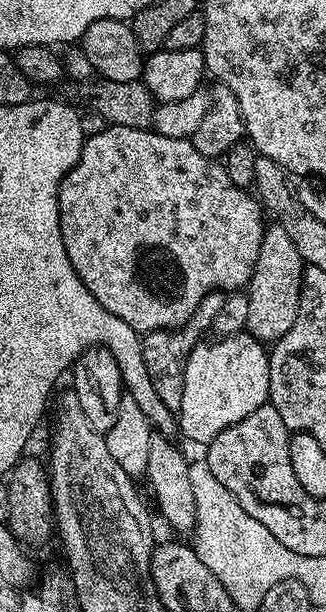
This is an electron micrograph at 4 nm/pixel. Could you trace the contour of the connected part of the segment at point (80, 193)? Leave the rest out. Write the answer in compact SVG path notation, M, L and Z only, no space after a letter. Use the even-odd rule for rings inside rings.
M110 125L106 129L102 129L102 133L85 138L84 148L74 169L60 183L58 209L60 210L62 241L66 245L66 253L70 257L70 265L74 265L74 269L86 285L86 289L90 289L90 293L94 293L98 305L102 305L110 313L114 313L114 317L122 317L122 321L126 321L126 325L130 325L135 331L141 333L183 327L189 322L188 318L199 309L200 302L212 290L220 291L219 293L232 293L237 289L247 288L248 282L252 279L254 265L258 261L262 249L266 215L261 204L251 194L249 194L250 196L248 194L249 192L245 188L234 185L234 181L230 181L228 170L224 168L223 162L198 153L198 149L194 149L191 139L162 137L158 132L142 127Z

